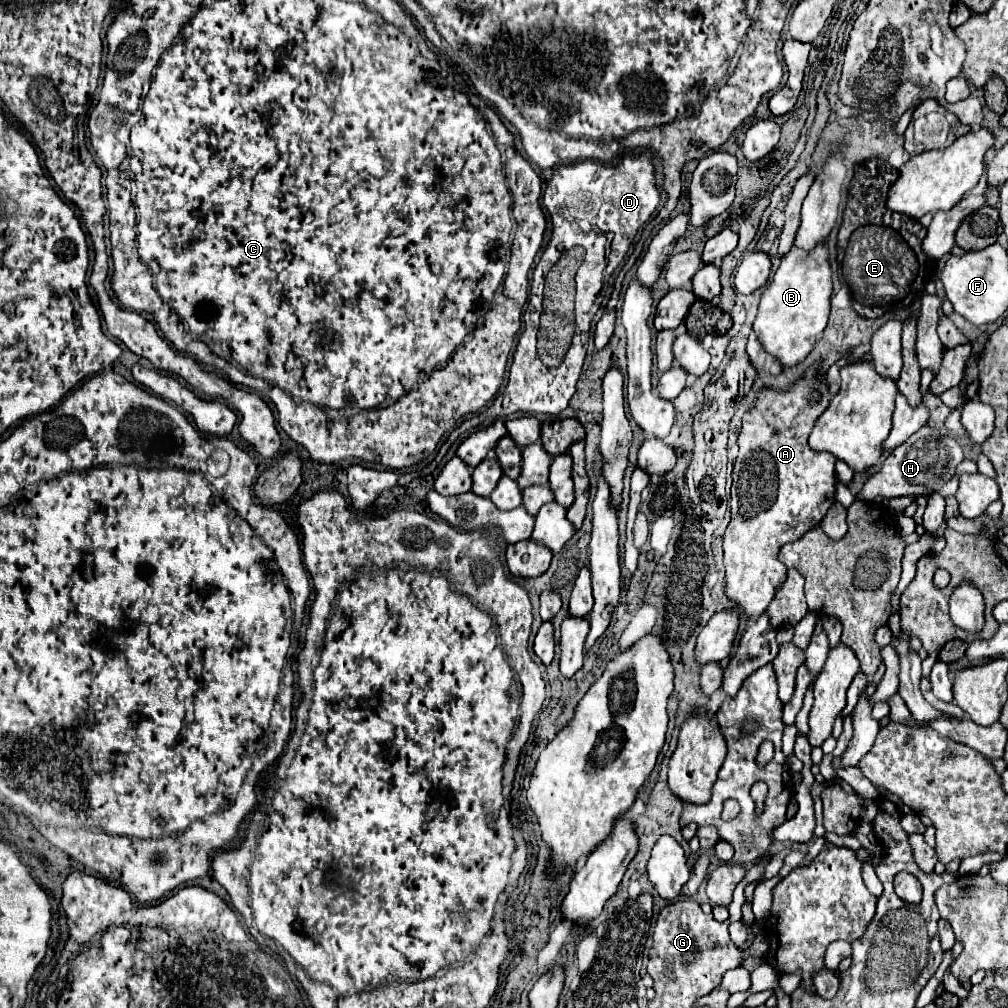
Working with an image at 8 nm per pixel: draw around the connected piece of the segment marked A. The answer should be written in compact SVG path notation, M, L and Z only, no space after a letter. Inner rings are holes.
M814 364L788 390L774 390L766 386L760 388L752 406L742 416L742 430L738 436L740 452L732 470L732 520L724 534L724 566L726 594L730 600L738 602L748 616L760 616L786 580L786 566L778 560L780 548L786 542L800 540L808 530L816 528L830 506L836 502L836 460L830 454L814 452L808 446L808 434L812 432L822 412L828 408L830 400L832 394L828 390L826 374L822 374L820 366Z

